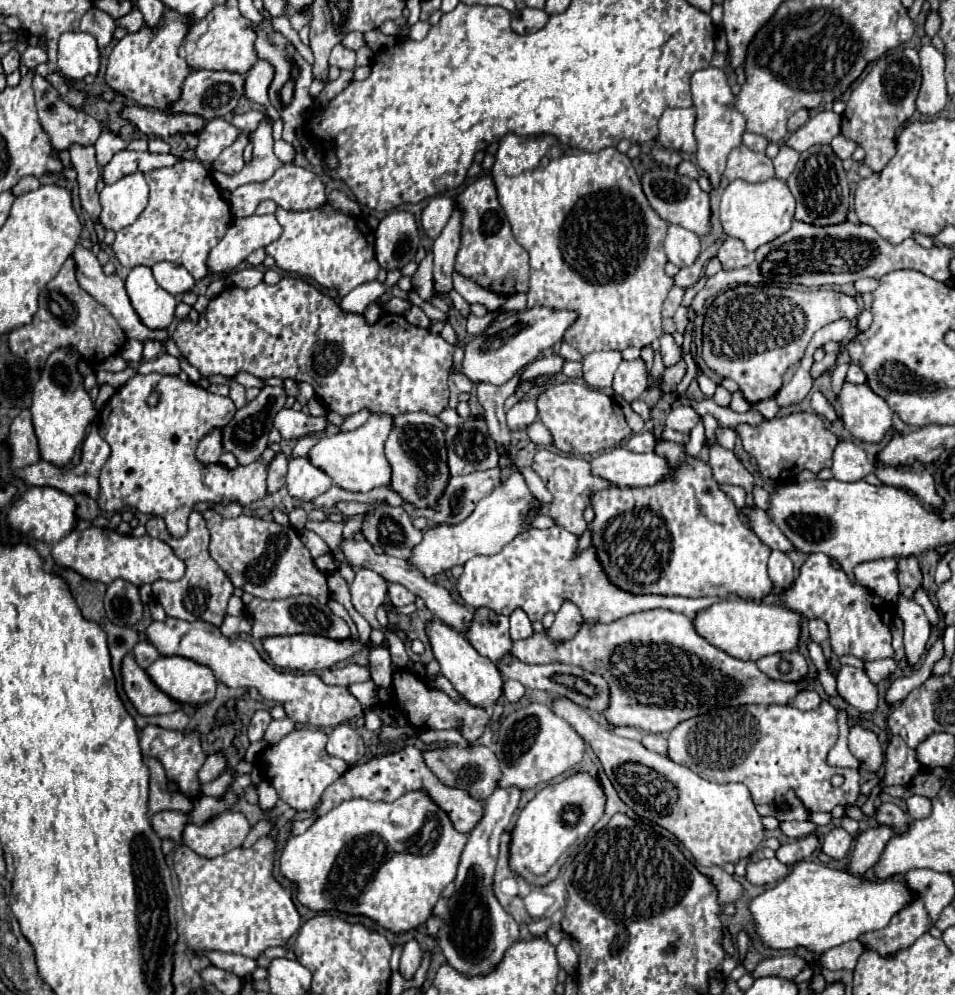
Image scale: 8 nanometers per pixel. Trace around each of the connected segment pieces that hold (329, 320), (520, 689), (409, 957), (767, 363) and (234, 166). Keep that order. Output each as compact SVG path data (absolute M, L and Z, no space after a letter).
M284 277L280 283L276 285L268 285L268 283L258 283L256 287L252 289L240 289L240 287L228 287L224 289L218 297L214 297L208 305L208 311L204 315L200 315L200 321L198 323L192 323L190 319L186 321L180 321L174 335L172 335L174 343L178 345L178 349L182 351L182 355L186 357L186 361L190 365L194 365L204 377L206 375L224 375L224 377L234 377L238 371L246 371L254 377L260 377L260 379L266 379L266 377L290 377L290 379L296 379L298 383L300 381L308 381L316 395L322 397L326 403L326 407L330 407L330 411L336 411L340 413L342 417L350 417L354 413L358 413L360 409L368 409L370 413L384 413L384 415L400 415L400 413L408 413L408 411L426 411L430 415L440 415L446 407L448 407L448 397L450 397L450 389L448 389L448 371L452 367L452 353L454 353L454 345L450 345L448 341L442 339L440 333L432 333L430 329L422 329L422 327L416 327L416 325L410 325L406 321L404 315L398 315L398 313L384 313L376 323L368 323L364 315L360 313L348 313L340 307L340 303L334 299L334 297L328 297L324 295L322 291L318 291L314 285L310 285L308 281L304 279L296 279L296 277Z
M506 679L504 681L504 695L510 703L516 703L522 695L524 695L524 685L520 685L518 681L512 681L512 679Z
M410 939L406 945L404 945L404 951L402 951L402 959L400 959L400 973L404 977L412 977L414 971L418 969L420 965L420 959L422 959L422 951L420 951L420 945L416 939Z
M738 285L718 295L706 311L702 359L718 375L734 379L742 395L756 403L776 395L782 385L782 373L800 361L818 329L838 319L854 321L858 313L856 297L828 287L798 291Z
M240 135L230 147L226 147L220 157L214 161L214 169L222 171L226 175L236 175L242 167L244 167L244 159L242 159L242 151L248 143L248 135Z

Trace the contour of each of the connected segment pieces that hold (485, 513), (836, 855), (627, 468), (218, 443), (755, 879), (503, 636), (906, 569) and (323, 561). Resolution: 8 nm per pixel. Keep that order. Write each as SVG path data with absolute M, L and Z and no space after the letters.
M514 471L500 487L496 487L488 497L484 497L474 513L458 523L458 525L438 525L424 533L420 545L414 547L412 557L408 559L416 565L426 577L434 577L440 571L452 569L454 565L464 565L474 555L492 555L498 553L504 545L508 545L516 535L532 529L532 521L536 519L536 509L542 503L530 493L520 471Z
M838 827L824 837L822 853L826 853L832 859L844 859L850 851L850 845L852 845L852 837L842 827Z
M624 445L590 459L594 475L618 487L650 487L670 473L664 457L652 453L632 453Z
M212 429L212 433L208 433L198 449L196 449L196 457L200 463L218 463L218 457L222 455L222 429Z
M776 857L762 859L758 863L748 863L746 867L746 879L754 885L772 885L780 879L784 879L788 873L788 865L780 863Z
M476 609L466 639L480 655L498 661L512 649L508 617L494 615L494 611L490 609Z
M904 557L898 561L898 581L904 597L912 597L912 593L922 585L922 573L916 557Z
M328 553L328 555L320 555L314 563L316 563L316 567L318 567L320 571L324 571L324 573L328 573L328 575L336 571L336 559L334 559L332 553Z

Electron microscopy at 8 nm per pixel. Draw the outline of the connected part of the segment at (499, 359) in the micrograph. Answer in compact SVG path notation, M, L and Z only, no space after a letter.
M534 307L516 313L504 313L496 317L482 335L476 335L464 347L464 363L462 371L472 383L492 383L502 385L518 375L526 365L536 361L542 351L554 347L554 343L564 339L564 333L576 323L578 313L570 309L548 309L548 307Z

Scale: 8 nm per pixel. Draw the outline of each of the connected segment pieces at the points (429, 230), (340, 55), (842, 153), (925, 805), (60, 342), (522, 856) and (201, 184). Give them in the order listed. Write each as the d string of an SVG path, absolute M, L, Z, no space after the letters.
M446 195L432 197L430 203L426 205L426 209L422 211L422 225L424 225L426 235L436 239L440 235L440 231L444 229L444 225L448 223L452 211L454 211L452 197L446 197Z
M336 45L330 53L330 65L340 69L354 69L356 53L352 49L344 49L344 45Z
M840 133L840 135L836 135L836 137L832 139L830 147L832 147L832 151L834 151L840 159L848 159L848 157L854 153L856 143L850 141L850 139L846 139L846 137Z
M912 795L906 799L906 807L908 807L908 815L912 821L916 819L924 819L932 813L932 801L928 797L922 795Z
M68 257L60 273L42 289L38 299L38 313L22 329L10 331L8 343L12 353L22 357L32 369L42 369L48 355L66 345L76 349L92 365L102 363L106 357L122 351L126 335L112 317L112 313L78 285L76 261Z
M578 771L568 779L546 785L520 811L512 829L510 867L534 885L546 885L556 879L560 867L570 853L586 839L590 829L598 823L606 807L606 793L596 777L588 771Z
M180 161L174 167L154 169L144 175L146 183L150 187L150 201L142 215L128 227L120 229L116 233L116 239L112 243L112 249L118 257L118 261L124 267L136 267L136 265L154 265L158 261L170 261L184 265L194 279L208 277L208 253L218 245L218 241L228 231L230 223L234 221L228 201L222 197L222 191L212 181L212 175L206 171L206 167L200 161Z

